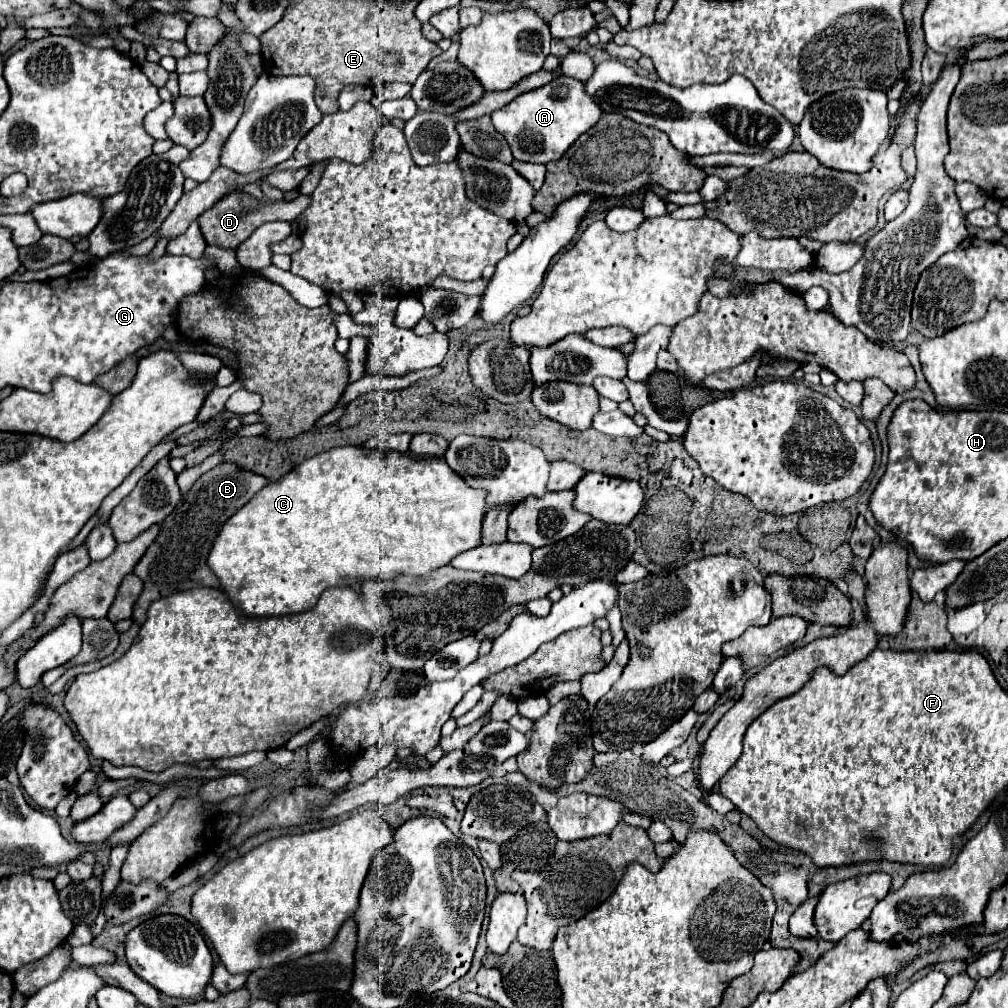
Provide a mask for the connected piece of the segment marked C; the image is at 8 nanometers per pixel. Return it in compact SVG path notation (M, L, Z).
M334 447L326 453L306 459L282 479L268 483L260 489L240 511L236 511L218 531L212 549L208 553L208 567L220 579L220 589L230 597L232 605L246 617L272 617L286 613L300 613L312 609L320 599L322 591L328 587L352 585L356 581L366 579L396 579L398 575L426 575L436 567L448 565L456 555L474 549L480 545L480 523L486 511L484 491L472 489L456 475L442 457L420 457L410 453L394 453L380 449L364 449L364 447Z

